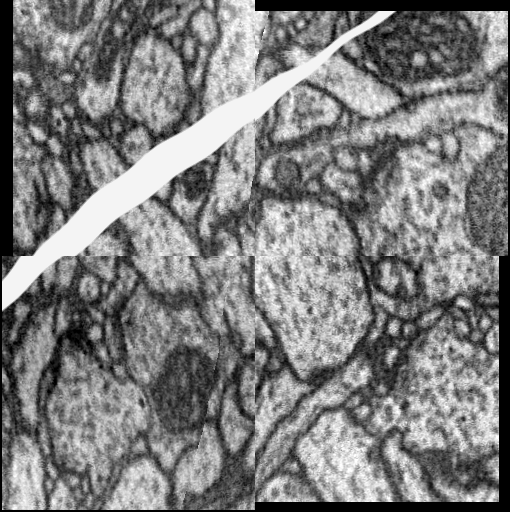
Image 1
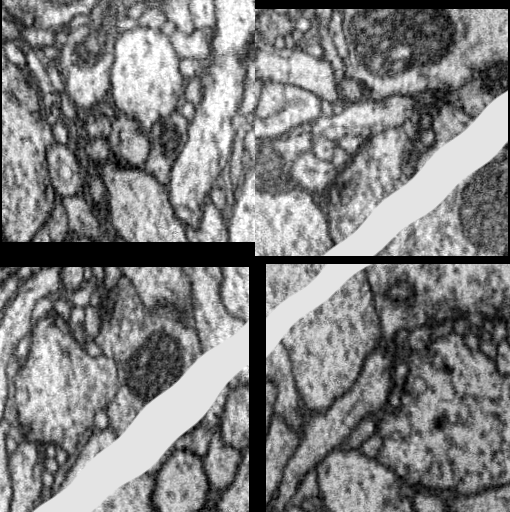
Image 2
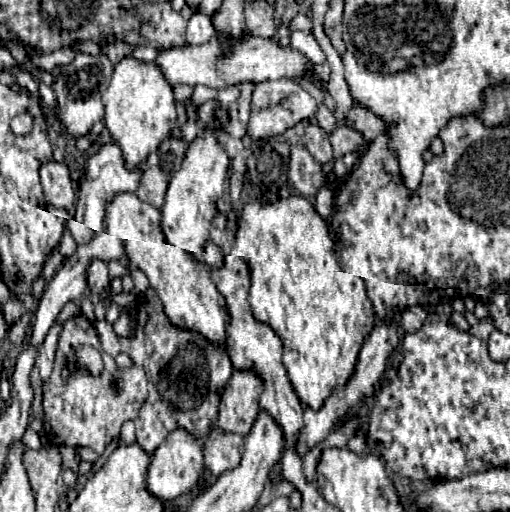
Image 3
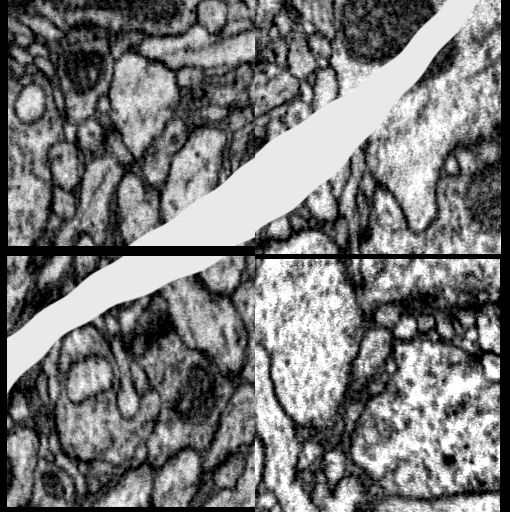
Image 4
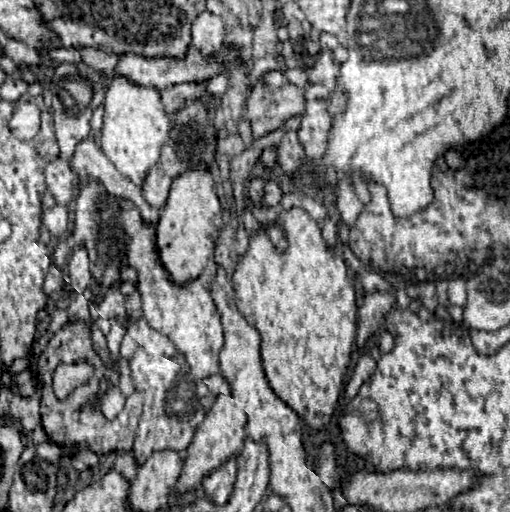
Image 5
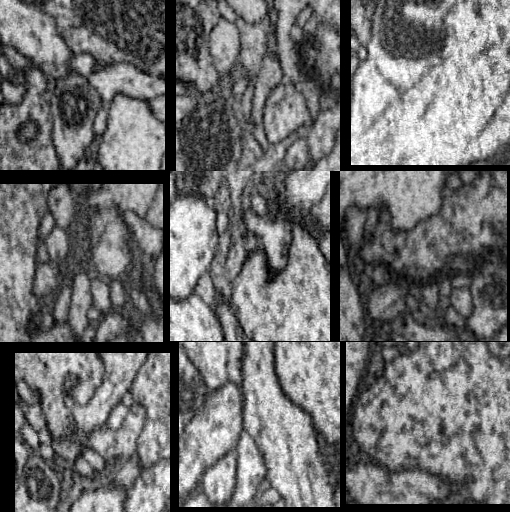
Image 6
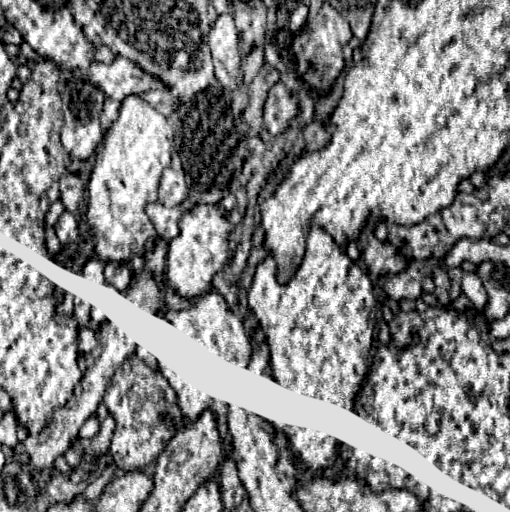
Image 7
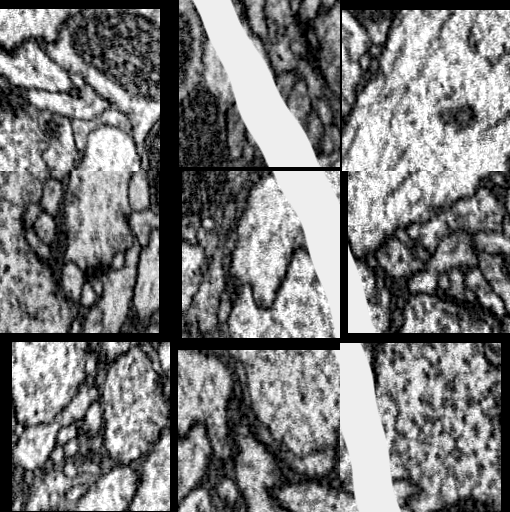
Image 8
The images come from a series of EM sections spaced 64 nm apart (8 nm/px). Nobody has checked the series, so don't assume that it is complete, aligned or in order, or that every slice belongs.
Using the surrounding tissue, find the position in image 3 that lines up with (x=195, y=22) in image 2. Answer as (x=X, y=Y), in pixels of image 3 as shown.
(x=190, y=41)

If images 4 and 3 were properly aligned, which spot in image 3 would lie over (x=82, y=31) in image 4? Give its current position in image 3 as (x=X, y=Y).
(x=76, y=53)

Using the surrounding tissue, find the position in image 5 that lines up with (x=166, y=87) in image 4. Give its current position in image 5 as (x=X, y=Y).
(x=161, y=103)

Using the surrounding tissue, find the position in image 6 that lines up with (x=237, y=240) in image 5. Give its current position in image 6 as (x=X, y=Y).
(x=235, y=246)

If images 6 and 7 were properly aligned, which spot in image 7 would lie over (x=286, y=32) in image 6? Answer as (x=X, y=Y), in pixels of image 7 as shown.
(x=284, y=27)

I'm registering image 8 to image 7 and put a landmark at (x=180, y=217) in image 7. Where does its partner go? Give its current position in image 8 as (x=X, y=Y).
(x=147, y=224)

